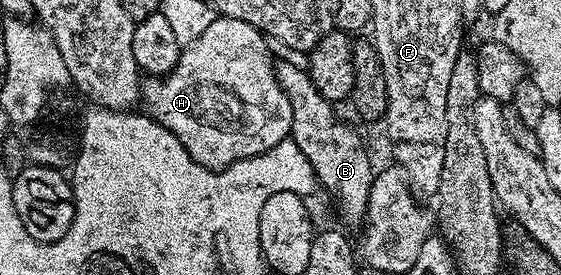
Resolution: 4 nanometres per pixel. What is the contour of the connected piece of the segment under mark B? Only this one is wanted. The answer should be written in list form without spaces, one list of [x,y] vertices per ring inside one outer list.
[[[283,59],[274,64],[277,85],[289,97],[289,105],[293,109],[291,122],[291,138],[313,165],[313,173],[318,186],[323,187],[335,198],[335,207],[339,215],[349,226],[358,228],[367,212],[369,189],[373,178],[371,159],[359,140],[359,135],[347,123],[342,123],[335,116],[336,108],[321,93],[317,93],[317,85],[313,85],[310,75],[302,66]]]

